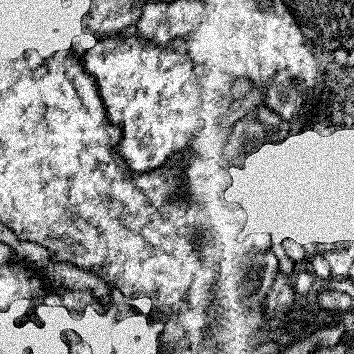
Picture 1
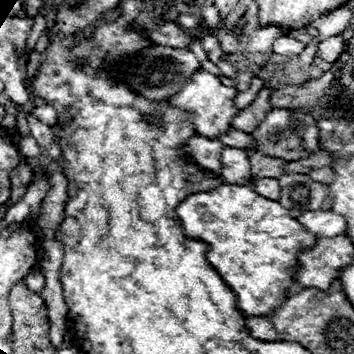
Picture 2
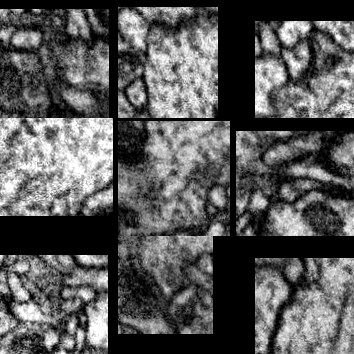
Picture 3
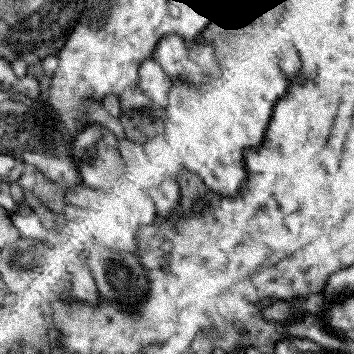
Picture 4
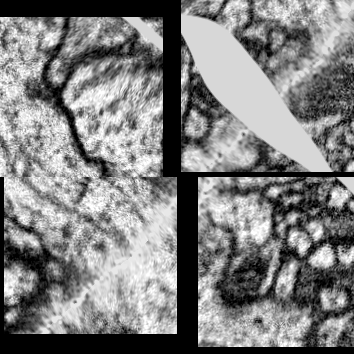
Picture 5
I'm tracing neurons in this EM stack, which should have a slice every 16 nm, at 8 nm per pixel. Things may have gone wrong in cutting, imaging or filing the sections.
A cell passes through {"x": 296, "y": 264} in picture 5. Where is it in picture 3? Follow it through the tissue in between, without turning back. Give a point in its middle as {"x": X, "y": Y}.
{"x": 78, "y": 27}

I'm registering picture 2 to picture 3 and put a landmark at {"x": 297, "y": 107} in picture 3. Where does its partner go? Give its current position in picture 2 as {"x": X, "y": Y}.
{"x": 169, "y": 124}

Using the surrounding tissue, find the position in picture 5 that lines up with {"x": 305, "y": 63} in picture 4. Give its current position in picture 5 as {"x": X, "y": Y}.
{"x": 39, "y": 76}

